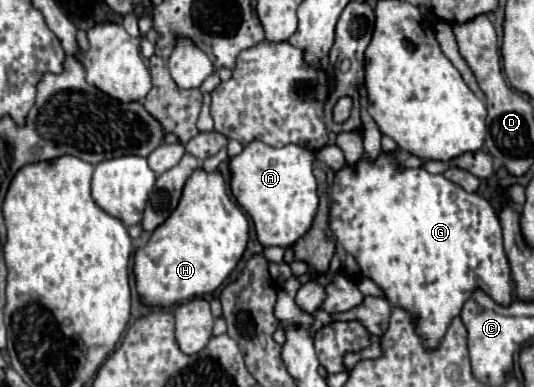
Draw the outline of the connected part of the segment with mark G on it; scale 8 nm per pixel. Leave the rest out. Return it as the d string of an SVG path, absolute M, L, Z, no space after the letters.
M381 153L375 163L369 163L363 157L355 167L345 165L335 173L329 225L337 243L357 259L361 273L375 281L389 305L401 307L411 315L415 333L419 333L427 351L439 347L451 321L461 315L471 291L481 289L503 307L513 301L513 279L503 251L501 223L491 203L477 193L463 191L443 175L431 175L421 167L399 171L395 155Z

